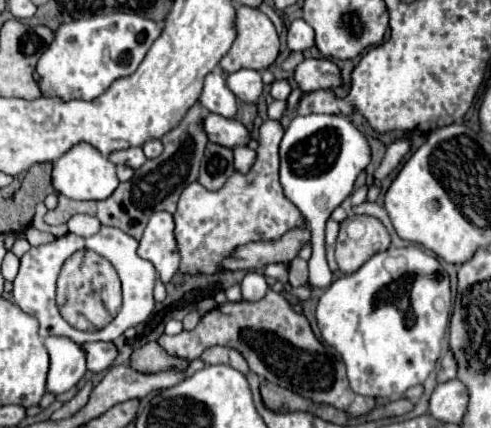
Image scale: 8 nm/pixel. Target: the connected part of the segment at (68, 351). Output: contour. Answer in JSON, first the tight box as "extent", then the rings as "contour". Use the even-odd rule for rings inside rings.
{"extent":[44,338,86,394],"contour":[[[46,338],[44,346],[50,354],[46,390],[52,394],[62,394],[76,386],[86,374],[84,350],[68,338]]]}

